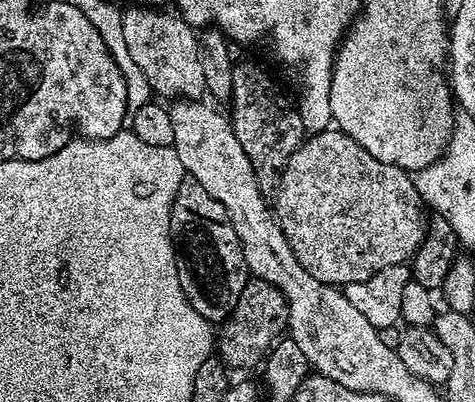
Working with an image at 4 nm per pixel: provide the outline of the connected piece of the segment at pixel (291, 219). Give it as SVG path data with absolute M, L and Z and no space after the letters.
M329 126L324 130L314 131L308 138L302 140L300 146L289 155L289 160L281 169L275 187L277 187L275 215L278 226L283 230L291 250L295 250L295 258L299 258L299 262L303 262L303 270L307 270L307 274L311 274L311 278L319 278L319 282L324 284L344 286L351 282L363 282L379 270L387 270L387 266L412 261L417 249L426 238L427 218L425 220L425 212L427 213L427 208L417 189L416 179L404 168L399 167L398 164L379 162L379 158L375 158L363 146L359 146L359 142L355 142L355 138L351 138L346 132L340 131L336 127Z

